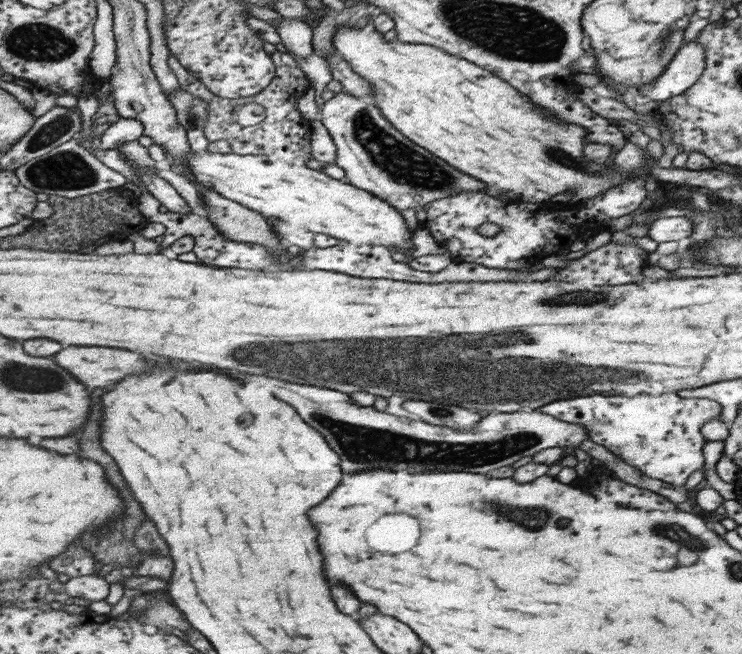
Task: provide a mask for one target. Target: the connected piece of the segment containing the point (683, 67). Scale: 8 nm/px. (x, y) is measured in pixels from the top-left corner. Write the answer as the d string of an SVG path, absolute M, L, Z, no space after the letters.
M693 39L683 44L662 74L638 89L640 97L661 102L681 95L699 78L704 66L705 49Z

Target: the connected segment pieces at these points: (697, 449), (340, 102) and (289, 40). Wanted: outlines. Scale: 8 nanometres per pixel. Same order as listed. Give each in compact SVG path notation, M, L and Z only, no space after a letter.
M636 393L633 396L579 396L545 404L538 410L565 422L585 425L589 439L609 447L645 476L681 486L691 474L703 471L701 448L705 440L701 436L701 425L719 416L721 406L706 398L683 398L677 393Z
M343 90L324 103L320 119L338 146L335 164L345 170L345 178L349 180L349 183L383 197L383 200L389 201L401 212L407 208L416 210L435 200L457 196L469 191L482 190L485 186L483 182L475 180L473 176L467 176L465 172L459 172L459 169L450 166L445 160L438 158L434 153L415 144L414 140L403 135L382 114L382 110L378 108L372 98L354 96L354 93Z
M285 18L273 23L277 34L281 37L281 42L289 52L297 57L307 57L315 53L314 50L314 27L295 18Z

